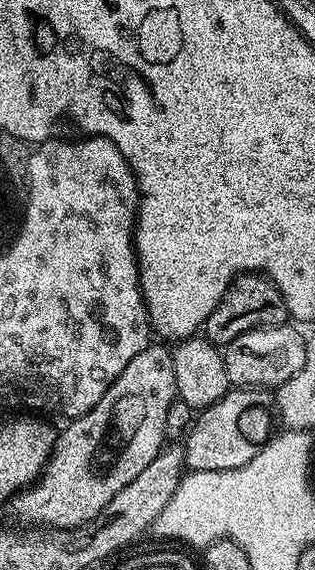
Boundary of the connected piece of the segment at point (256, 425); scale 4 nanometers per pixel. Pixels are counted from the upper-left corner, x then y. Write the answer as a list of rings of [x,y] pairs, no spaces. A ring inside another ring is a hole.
[[[245,387],[228,390],[216,403],[202,408],[194,416],[182,444],[184,464],[191,471],[224,471],[253,461],[272,434],[271,415],[267,412],[267,406],[270,408],[272,403],[270,390]]]

